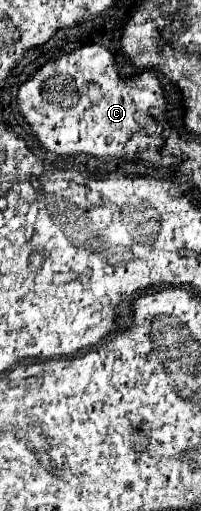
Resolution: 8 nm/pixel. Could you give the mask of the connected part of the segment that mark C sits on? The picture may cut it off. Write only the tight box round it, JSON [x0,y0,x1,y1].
[17,46,168,160]

